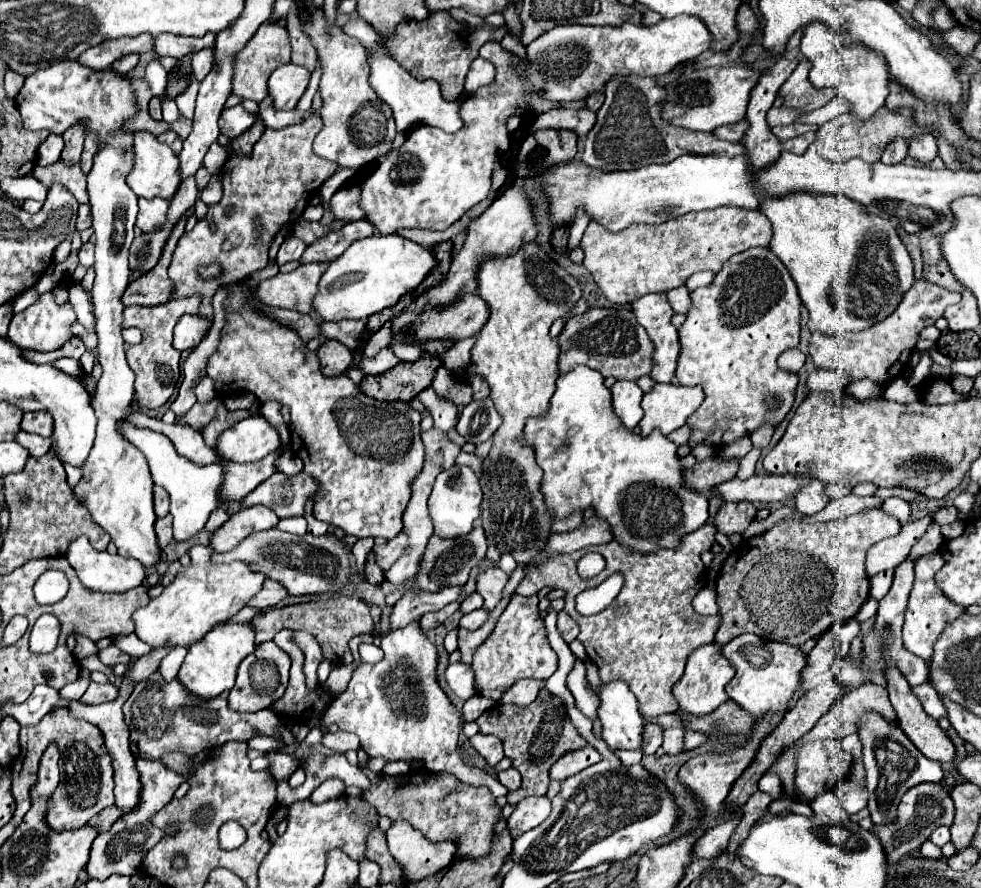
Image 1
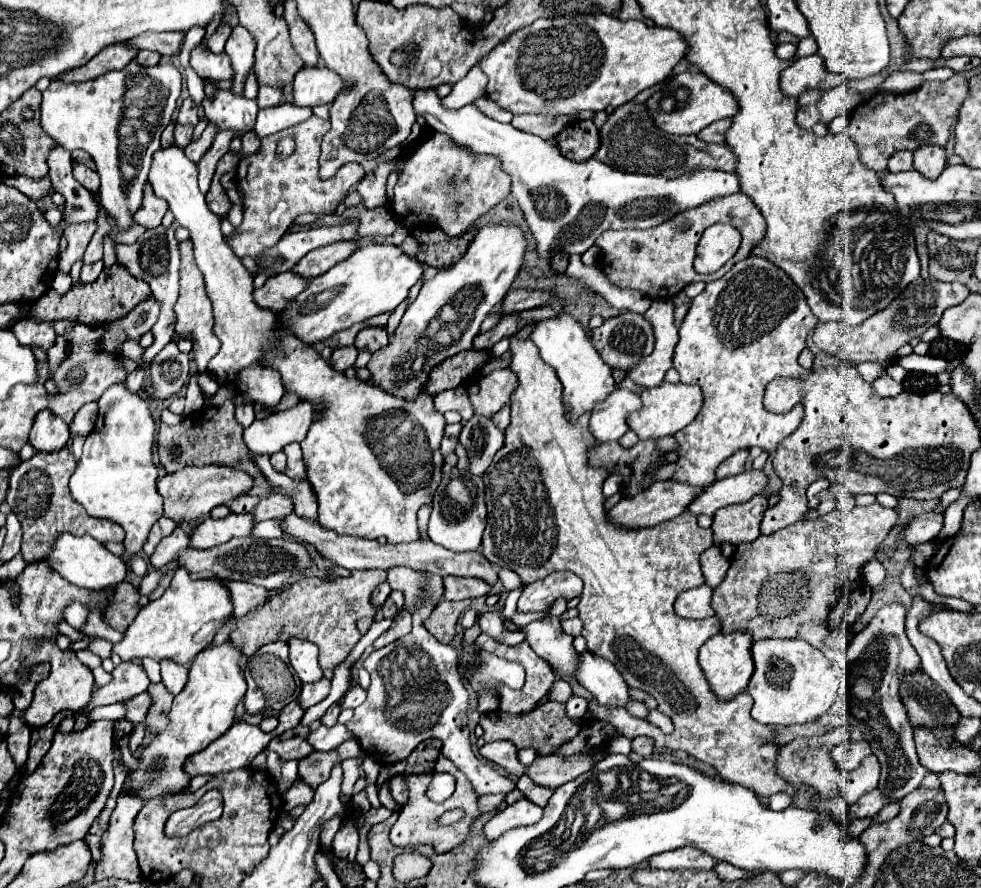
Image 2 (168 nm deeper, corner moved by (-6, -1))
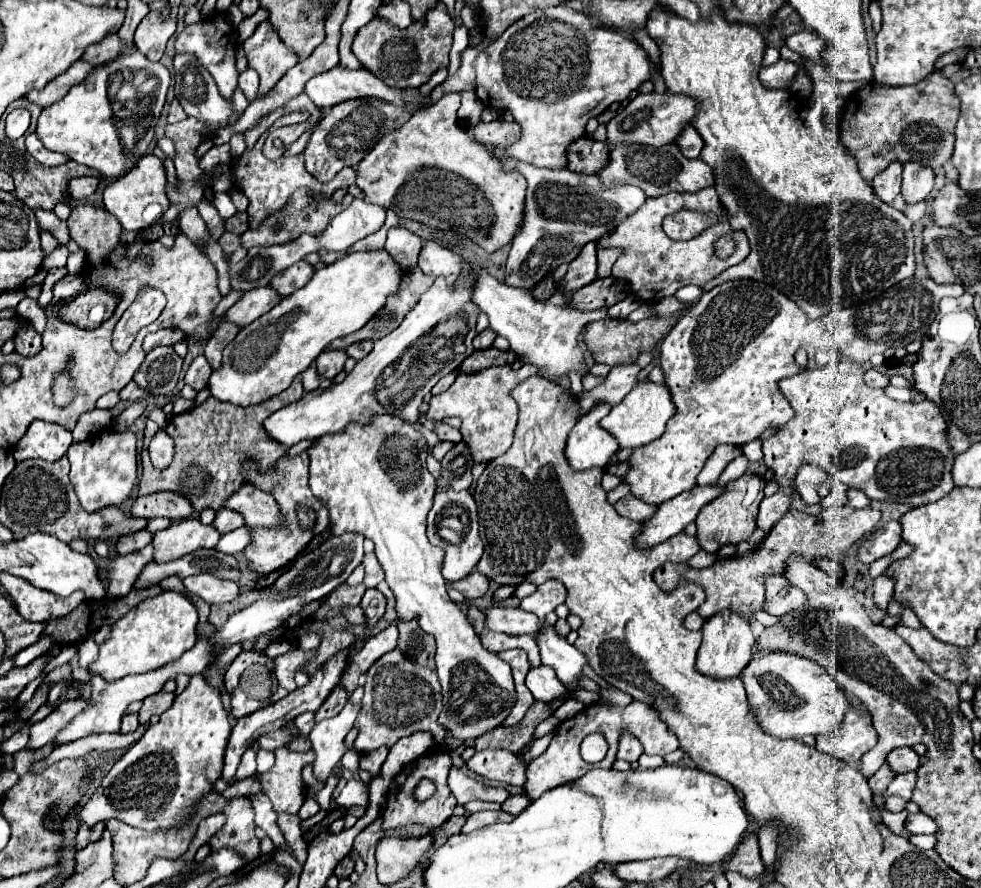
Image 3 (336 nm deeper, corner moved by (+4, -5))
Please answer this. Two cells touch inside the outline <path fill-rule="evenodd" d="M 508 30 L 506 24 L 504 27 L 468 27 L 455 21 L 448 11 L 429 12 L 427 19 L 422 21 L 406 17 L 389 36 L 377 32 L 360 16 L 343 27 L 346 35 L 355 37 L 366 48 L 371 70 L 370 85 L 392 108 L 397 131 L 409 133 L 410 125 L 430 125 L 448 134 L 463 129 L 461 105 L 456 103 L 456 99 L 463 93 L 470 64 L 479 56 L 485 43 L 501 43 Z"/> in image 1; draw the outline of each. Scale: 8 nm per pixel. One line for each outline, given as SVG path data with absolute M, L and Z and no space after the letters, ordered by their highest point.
M448 11L429 12L427 19L418 21L406 17L398 23L393 34L386 36L379 32L383 49L412 77L419 80L432 79L440 86L442 98L446 101L456 102L463 93L465 77L470 64L479 56L479 51L485 43L501 43L508 32L508 27L468 27L468 25L455 21Z
M356 16L346 23L343 32L358 39L362 46L366 48L371 70L369 75L370 85L378 97L382 98L382 101L392 108L397 131L409 133L408 127L410 125L415 127L430 125L430 127L437 127L448 134L454 134L463 129L463 119L460 115L461 105L443 99L437 81L432 79L419 80L412 77L402 65L397 63L383 49L379 32L373 25L370 25L368 21L360 16Z

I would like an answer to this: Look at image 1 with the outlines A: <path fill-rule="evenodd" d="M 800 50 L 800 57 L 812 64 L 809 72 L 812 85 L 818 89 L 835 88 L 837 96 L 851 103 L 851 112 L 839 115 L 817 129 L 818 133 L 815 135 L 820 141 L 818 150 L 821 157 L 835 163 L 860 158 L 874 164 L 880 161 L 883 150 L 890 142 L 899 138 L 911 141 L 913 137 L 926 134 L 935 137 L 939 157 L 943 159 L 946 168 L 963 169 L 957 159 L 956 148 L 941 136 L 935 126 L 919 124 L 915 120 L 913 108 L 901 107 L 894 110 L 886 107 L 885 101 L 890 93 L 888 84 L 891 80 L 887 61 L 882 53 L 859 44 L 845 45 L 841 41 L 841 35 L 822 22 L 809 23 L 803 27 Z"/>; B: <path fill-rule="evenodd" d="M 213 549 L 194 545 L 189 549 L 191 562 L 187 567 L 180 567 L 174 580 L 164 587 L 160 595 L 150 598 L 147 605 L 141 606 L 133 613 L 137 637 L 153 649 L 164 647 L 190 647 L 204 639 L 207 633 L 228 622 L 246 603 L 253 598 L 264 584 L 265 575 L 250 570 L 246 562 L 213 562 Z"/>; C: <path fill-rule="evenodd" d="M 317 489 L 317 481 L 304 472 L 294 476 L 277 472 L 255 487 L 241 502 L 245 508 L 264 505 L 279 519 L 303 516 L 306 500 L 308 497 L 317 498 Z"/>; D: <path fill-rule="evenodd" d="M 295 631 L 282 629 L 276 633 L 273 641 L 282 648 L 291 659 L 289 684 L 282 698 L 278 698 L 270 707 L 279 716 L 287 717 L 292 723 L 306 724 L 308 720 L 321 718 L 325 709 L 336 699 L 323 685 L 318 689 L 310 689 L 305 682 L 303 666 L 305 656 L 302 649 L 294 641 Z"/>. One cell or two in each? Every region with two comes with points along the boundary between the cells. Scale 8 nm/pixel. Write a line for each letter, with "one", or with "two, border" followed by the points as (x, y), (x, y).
A: two, border (885, 104), (866, 120), (857, 119), (851, 111)
B: one
C: one
D: one

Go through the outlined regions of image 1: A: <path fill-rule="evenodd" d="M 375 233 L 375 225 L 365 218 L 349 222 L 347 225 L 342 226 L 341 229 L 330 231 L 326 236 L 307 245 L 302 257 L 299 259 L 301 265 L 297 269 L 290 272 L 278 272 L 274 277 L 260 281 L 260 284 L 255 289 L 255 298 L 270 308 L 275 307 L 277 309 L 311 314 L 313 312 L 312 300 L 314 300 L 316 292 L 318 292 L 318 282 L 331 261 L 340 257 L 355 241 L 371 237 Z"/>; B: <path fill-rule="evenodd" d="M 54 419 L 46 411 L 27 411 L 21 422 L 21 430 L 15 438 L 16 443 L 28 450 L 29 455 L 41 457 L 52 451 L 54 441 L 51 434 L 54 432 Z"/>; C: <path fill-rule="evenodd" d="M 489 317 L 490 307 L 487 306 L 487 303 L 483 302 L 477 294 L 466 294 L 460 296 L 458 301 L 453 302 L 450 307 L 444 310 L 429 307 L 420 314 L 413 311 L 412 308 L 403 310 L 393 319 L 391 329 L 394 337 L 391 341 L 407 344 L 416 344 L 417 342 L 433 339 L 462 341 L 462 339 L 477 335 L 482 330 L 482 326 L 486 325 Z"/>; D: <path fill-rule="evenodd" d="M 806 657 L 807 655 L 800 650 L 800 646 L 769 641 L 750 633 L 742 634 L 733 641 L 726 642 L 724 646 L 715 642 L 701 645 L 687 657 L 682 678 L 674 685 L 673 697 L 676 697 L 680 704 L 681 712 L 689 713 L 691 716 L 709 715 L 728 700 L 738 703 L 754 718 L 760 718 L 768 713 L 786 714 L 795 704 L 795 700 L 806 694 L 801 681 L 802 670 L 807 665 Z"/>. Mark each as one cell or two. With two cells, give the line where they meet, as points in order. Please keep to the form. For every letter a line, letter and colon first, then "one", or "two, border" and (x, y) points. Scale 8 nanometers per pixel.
A: two, border (329, 263), (310, 262), (301, 265)
B: two, border (20, 430), (35, 433), (50, 437)
C: one
D: two, border (722, 646), (721, 653), (734, 668), (734, 675), (725, 687), (725, 693), (729, 699)

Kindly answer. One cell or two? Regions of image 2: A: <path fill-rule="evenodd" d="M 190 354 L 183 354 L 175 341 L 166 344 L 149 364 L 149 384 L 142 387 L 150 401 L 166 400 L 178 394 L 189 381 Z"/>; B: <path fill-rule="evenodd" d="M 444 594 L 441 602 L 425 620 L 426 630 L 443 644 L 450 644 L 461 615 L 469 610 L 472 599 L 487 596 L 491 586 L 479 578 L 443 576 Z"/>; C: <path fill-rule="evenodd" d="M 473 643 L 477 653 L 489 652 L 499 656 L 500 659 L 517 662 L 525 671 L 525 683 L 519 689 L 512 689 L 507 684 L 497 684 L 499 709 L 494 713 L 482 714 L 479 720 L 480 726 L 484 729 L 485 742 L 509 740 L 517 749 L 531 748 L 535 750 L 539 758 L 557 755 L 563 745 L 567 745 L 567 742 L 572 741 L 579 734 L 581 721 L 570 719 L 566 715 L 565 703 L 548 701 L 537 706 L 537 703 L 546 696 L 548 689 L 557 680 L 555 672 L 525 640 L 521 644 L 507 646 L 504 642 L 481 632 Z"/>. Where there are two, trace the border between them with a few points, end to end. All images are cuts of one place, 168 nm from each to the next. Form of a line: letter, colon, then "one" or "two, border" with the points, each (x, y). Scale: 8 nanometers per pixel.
A: one
B: two, border (443, 599), (457, 600), (471, 599)
C: two, border (537, 706), (523, 713), (510, 713), (498, 709)

